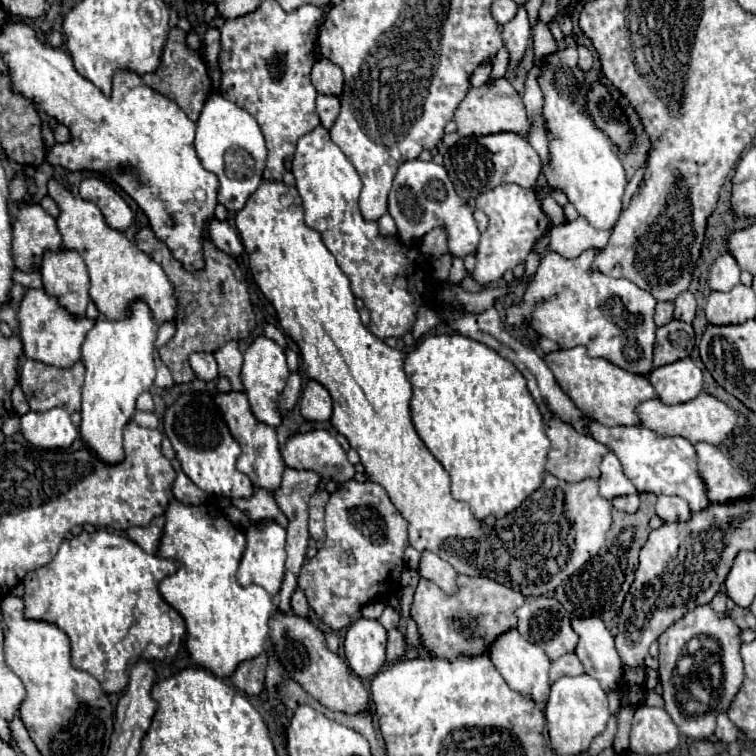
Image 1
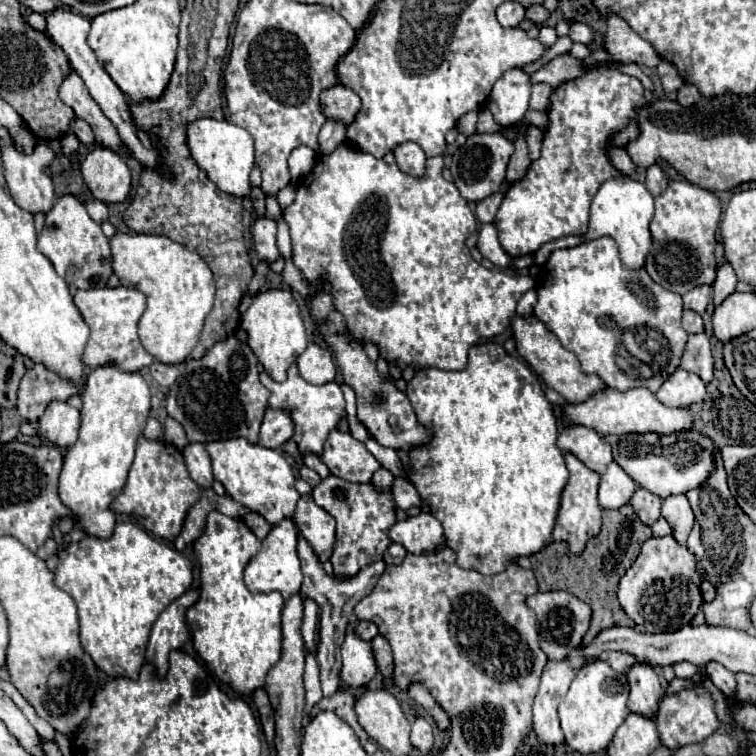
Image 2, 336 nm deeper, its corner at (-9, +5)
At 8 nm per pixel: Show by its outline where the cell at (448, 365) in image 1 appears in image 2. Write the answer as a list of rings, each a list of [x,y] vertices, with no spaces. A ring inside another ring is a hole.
[[[485,341],[477,343],[469,349],[469,361],[463,371],[441,371],[441,369],[421,369],[413,375],[413,379],[407,383],[407,397],[417,413],[417,421],[431,431],[431,439],[425,445],[409,449],[409,469],[405,469],[409,481],[419,491],[421,499],[427,501],[429,513],[437,517],[443,525],[445,545],[451,547],[457,553],[457,565],[463,569],[477,569],[483,575],[495,575],[501,573],[509,563],[513,563],[517,557],[533,555],[547,547],[551,543],[551,533],[557,521],[557,507],[561,505],[561,491],[565,489],[565,483],[569,481],[569,471],[565,467],[563,451],[557,447],[557,419],[553,415],[551,403],[545,399],[541,385],[531,371],[531,367],[525,361],[519,361],[517,357],[511,357],[501,345]]]

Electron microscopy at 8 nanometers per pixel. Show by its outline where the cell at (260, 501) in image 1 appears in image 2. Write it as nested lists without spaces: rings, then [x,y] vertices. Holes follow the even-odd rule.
[[[299,537],[299,559],[301,559],[301,571],[305,575],[303,585],[301,585],[301,595],[303,597],[311,597],[313,601],[319,603],[319,607],[323,609],[321,613],[321,643],[317,649],[317,663],[319,663],[319,671],[321,671],[321,689],[323,689],[323,697],[333,695],[339,689],[339,671],[341,671],[341,643],[345,639],[345,629],[349,625],[349,615],[353,613],[355,605],[367,597],[377,579],[381,577],[381,573],[385,571],[385,561],[377,561],[371,563],[369,567],[361,569],[353,579],[349,581],[337,581],[333,577],[329,577],[323,567],[321,561],[315,557],[313,549],[307,545],[307,541],[303,537]]]

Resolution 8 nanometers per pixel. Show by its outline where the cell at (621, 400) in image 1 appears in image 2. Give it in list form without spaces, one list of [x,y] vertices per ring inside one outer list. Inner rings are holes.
[[[513,315],[511,327],[513,327],[513,339],[517,345],[517,353],[525,361],[529,361],[529,367],[541,377],[541,381],[553,391],[557,391],[565,401],[581,403],[591,395],[591,391],[599,391],[605,387],[605,383],[597,375],[585,375],[581,371],[577,357],[569,349],[565,349],[561,341],[557,339],[557,335],[553,335],[553,331],[549,331],[545,323],[541,323],[541,319],[537,319],[535,315],[529,315],[529,317]]]

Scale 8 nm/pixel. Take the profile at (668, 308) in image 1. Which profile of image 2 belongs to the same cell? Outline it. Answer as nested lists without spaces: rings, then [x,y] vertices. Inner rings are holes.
[[[685,311],[683,313],[683,329],[687,333],[701,333],[703,331],[703,319],[695,311]]]

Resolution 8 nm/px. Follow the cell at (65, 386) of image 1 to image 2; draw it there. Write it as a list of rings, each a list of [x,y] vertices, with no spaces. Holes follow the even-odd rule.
[[[35,365],[21,379],[17,413],[23,419],[35,423],[51,401],[67,401],[75,393],[81,393],[81,389],[45,369],[43,365]]]

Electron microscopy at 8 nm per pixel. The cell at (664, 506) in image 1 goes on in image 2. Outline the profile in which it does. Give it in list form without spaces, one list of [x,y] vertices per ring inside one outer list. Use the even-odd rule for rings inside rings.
[[[685,495],[667,497],[663,501],[663,517],[671,525],[673,537],[679,543],[685,543],[691,529],[693,529],[693,523],[695,523],[695,517],[693,517],[693,511],[691,511],[691,505],[689,505],[687,497]]]

